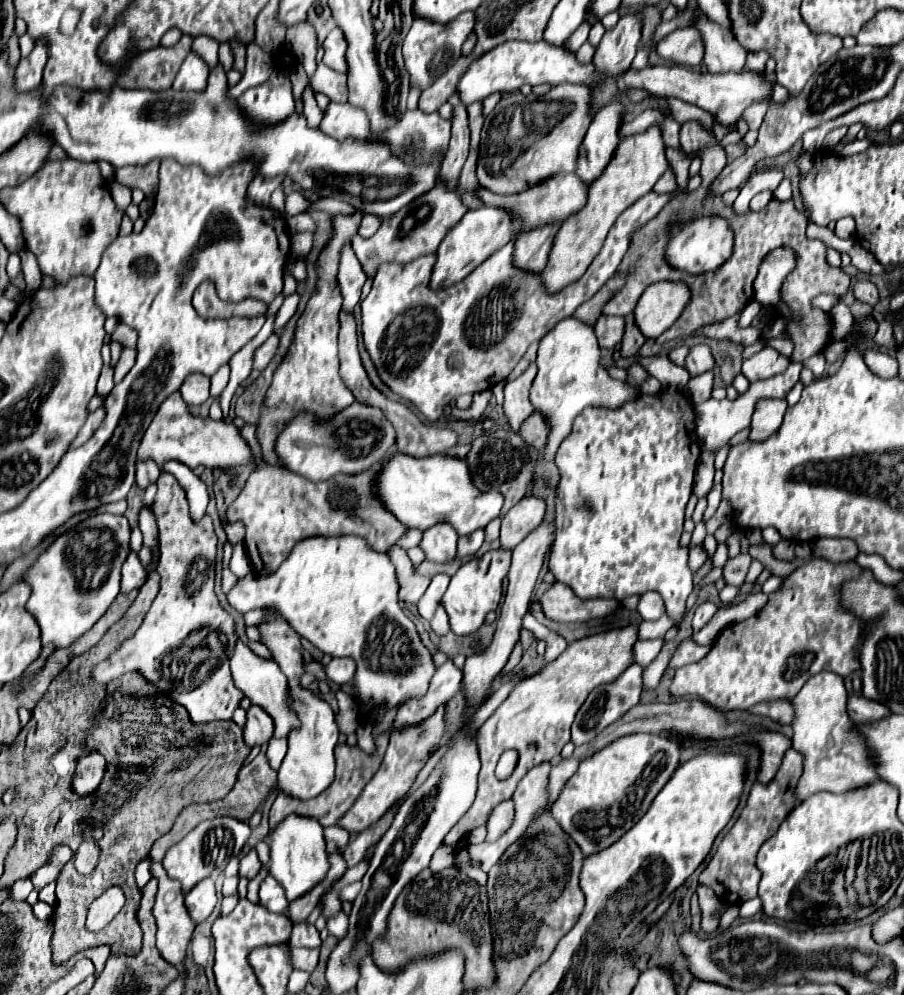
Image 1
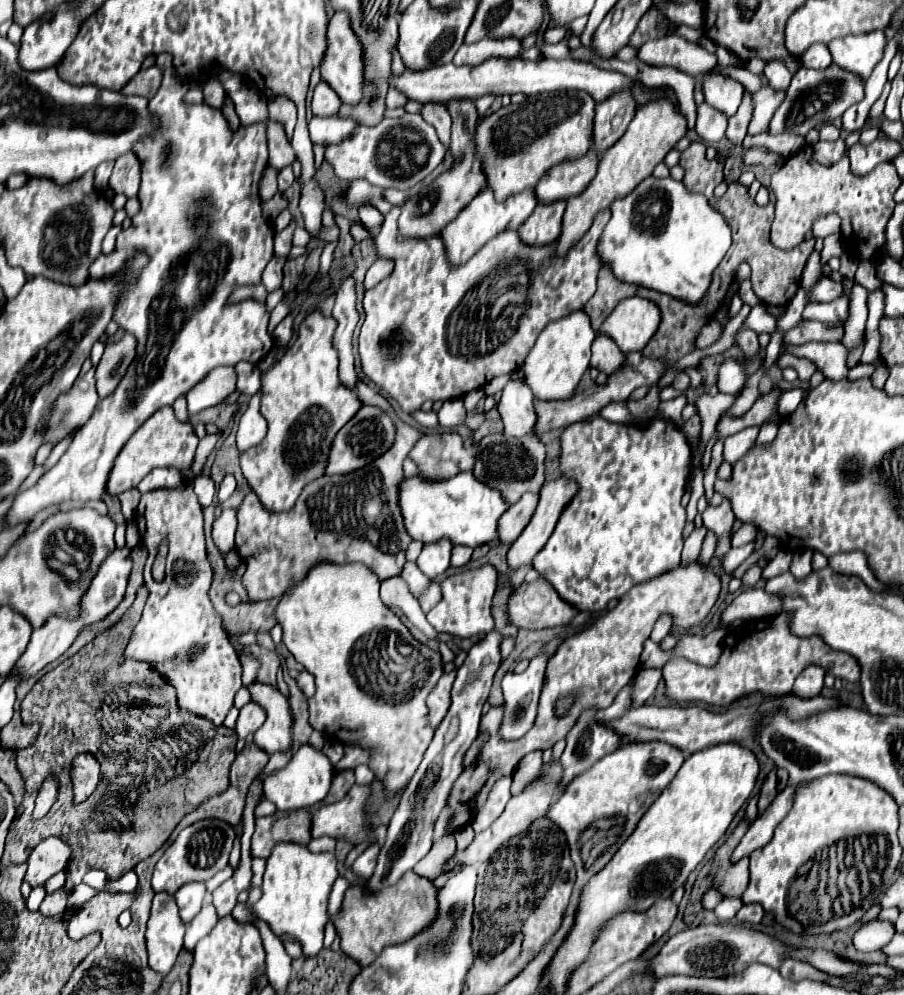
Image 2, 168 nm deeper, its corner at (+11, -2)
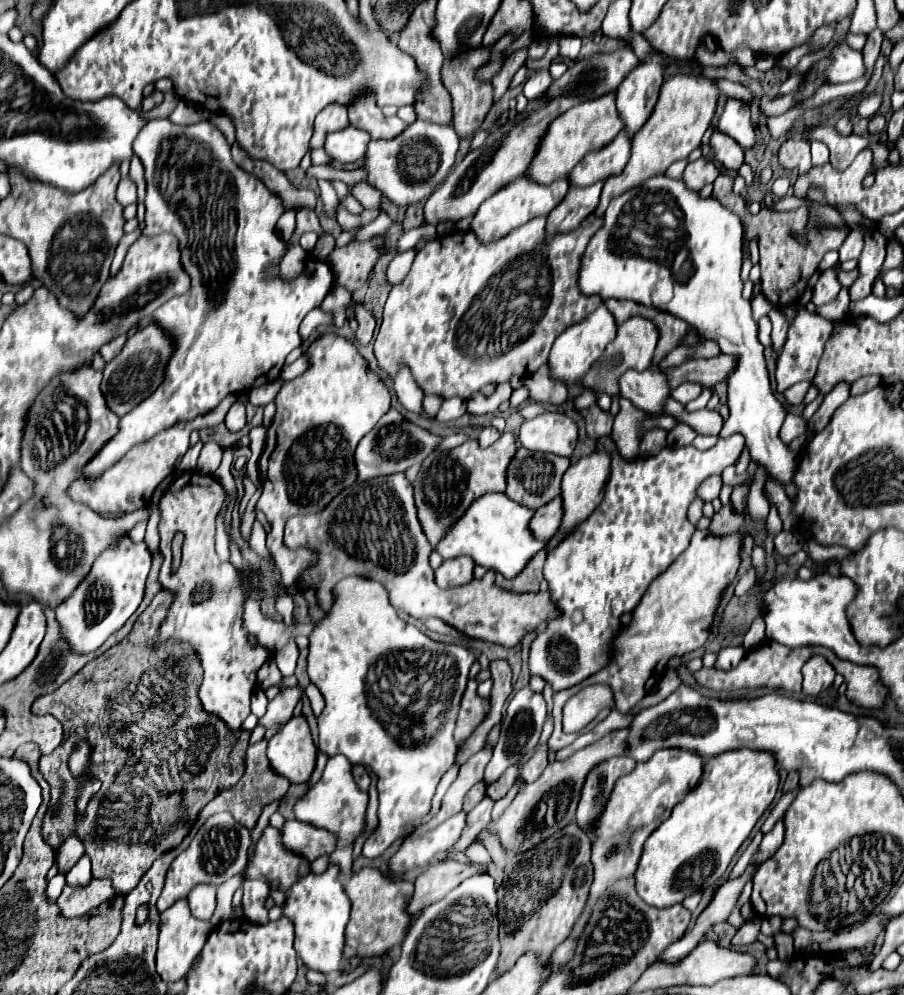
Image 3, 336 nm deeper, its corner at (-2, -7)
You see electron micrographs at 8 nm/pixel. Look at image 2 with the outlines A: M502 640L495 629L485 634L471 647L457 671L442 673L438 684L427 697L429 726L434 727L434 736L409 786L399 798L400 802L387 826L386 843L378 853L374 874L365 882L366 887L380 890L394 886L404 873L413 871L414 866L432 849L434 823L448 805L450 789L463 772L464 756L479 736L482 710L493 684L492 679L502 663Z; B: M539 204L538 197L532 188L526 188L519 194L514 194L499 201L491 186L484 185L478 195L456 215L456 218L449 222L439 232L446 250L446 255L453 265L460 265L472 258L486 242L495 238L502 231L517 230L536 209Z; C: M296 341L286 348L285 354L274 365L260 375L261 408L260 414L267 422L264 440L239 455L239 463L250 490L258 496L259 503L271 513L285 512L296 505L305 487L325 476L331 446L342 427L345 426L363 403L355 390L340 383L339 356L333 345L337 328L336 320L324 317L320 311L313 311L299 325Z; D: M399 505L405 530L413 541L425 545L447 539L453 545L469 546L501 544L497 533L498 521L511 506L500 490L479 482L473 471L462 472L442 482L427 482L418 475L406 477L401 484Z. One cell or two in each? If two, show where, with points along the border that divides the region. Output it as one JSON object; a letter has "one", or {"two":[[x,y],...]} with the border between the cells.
{"A":{"two":[[457,671],[450,691],[449,707],[435,729]]},"B":"one","C":"one","D":"one"}

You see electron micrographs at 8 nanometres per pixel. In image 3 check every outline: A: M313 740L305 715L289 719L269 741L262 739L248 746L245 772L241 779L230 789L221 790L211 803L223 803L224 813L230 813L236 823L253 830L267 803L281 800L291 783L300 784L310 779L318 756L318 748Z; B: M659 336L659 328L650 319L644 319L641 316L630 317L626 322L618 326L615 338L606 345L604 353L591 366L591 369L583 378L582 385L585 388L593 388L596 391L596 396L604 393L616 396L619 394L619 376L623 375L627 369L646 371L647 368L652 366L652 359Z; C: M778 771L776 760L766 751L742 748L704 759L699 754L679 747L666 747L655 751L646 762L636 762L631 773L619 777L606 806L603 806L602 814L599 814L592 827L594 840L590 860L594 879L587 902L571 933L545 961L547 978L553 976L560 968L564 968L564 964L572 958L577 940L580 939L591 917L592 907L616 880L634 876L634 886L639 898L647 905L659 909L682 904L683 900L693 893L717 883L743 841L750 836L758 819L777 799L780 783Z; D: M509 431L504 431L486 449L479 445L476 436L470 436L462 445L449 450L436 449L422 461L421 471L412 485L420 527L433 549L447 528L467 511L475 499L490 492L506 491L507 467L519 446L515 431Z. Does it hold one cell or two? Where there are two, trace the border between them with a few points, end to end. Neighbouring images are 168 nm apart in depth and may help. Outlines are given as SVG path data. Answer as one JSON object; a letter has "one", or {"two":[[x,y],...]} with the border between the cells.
{"A":{"two":[[268,741],[265,751],[270,767],[276,773],[283,774],[291,782]]},"B":"one","C":{"two":[[705,759],[697,783],[643,843],[634,875]]},"D":"one"}

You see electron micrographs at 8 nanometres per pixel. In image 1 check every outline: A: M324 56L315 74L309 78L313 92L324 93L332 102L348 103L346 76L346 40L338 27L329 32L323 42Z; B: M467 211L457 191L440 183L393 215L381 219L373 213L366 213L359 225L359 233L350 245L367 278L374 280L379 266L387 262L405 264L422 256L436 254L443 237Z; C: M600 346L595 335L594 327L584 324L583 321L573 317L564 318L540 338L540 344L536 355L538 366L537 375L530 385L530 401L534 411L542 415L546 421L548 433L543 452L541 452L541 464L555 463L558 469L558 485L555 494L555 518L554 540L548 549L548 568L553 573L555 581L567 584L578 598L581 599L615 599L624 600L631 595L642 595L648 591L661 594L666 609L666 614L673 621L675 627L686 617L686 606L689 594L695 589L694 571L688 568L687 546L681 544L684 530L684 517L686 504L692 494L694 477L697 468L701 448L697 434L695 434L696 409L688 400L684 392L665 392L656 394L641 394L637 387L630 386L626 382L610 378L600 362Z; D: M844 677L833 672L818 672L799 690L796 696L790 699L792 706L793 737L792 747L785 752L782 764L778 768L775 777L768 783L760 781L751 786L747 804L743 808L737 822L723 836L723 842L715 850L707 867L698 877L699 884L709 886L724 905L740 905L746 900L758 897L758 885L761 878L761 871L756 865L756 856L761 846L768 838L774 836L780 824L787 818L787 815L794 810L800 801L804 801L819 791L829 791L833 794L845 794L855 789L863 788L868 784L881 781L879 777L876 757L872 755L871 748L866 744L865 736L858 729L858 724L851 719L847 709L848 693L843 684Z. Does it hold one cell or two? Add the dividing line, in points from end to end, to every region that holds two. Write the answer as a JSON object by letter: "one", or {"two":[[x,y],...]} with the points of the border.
{"A":{"two":[[322,62],[337,71],[345,73]]},"B":{"two":[[382,219],[380,226],[372,235],[368,237],[357,235]]},"C":{"two":[[640,393],[616,407],[587,405],[572,421],[571,430],[556,450],[554,462]]},"D":{"two":[[792,747],[803,756],[803,770],[795,789],[795,794],[799,801]]}}

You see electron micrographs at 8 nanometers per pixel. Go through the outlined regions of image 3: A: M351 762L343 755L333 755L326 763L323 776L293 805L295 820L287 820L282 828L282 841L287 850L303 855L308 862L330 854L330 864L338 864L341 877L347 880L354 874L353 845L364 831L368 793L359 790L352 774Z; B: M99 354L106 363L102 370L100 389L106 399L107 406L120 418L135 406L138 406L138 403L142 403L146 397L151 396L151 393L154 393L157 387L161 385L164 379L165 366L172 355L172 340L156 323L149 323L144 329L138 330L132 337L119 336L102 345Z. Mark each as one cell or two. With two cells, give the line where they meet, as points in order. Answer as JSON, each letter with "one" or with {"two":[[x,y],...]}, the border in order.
{"A":{"two":[[295,819],[309,822],[314,826],[330,831],[336,838],[335,847],[330,854]]},"B":{"two":[[126,338],[119,352],[106,364]]}}

